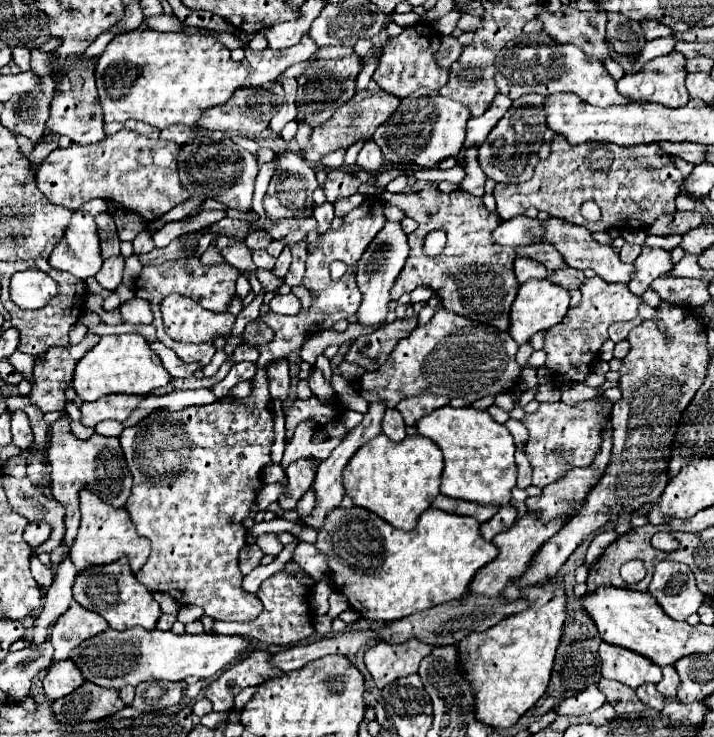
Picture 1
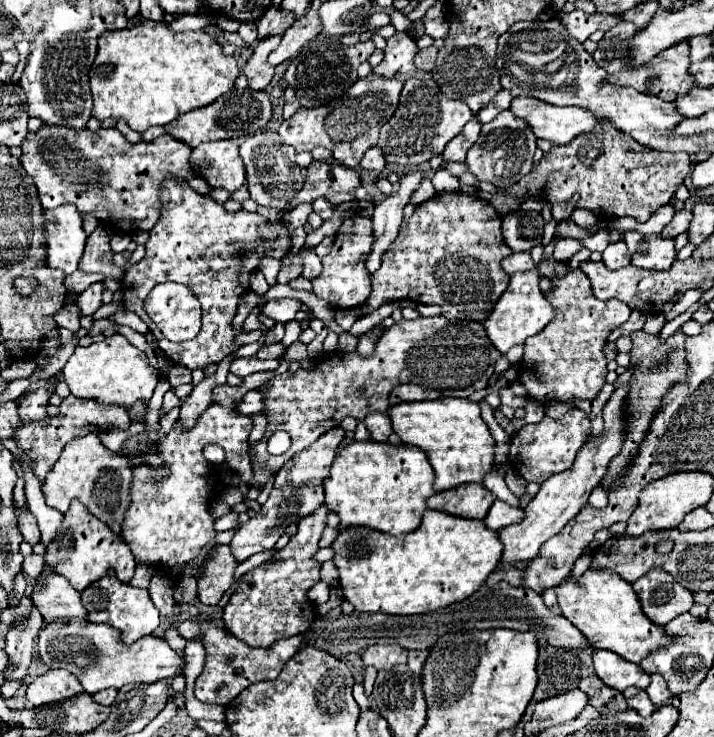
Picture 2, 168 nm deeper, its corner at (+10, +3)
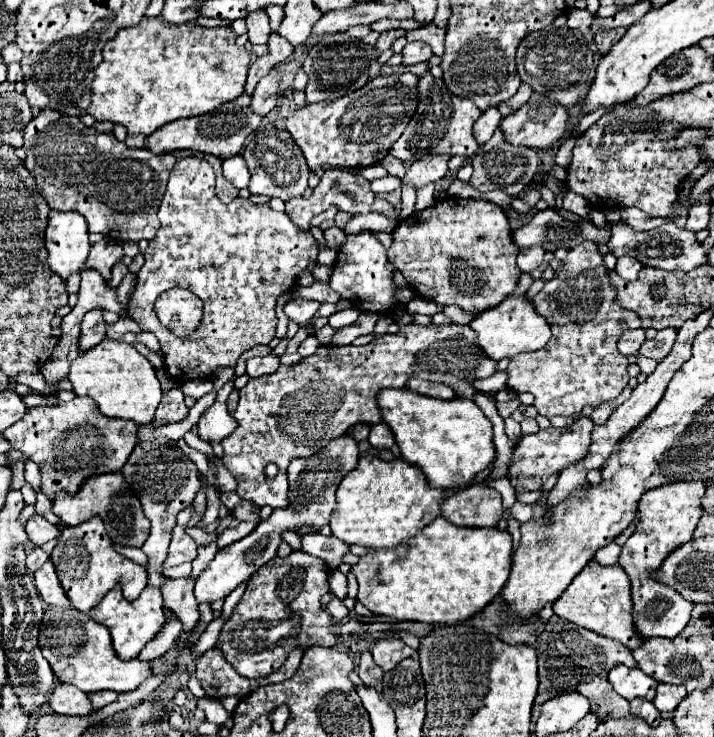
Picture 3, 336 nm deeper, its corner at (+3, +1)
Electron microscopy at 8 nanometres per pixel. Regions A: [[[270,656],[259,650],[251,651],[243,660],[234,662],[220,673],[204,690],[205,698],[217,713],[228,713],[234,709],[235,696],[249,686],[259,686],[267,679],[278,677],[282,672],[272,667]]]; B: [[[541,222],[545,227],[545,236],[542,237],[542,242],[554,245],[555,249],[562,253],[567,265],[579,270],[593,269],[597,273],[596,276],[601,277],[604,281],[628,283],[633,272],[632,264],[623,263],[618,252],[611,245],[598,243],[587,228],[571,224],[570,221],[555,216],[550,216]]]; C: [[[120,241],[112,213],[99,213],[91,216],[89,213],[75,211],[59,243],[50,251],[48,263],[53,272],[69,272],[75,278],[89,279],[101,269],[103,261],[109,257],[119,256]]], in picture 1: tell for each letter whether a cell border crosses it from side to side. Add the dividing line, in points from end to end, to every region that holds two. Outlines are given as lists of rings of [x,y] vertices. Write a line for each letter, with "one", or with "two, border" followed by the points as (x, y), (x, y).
A: one
B: one
C: two, border (94, 216), (93, 220), (99, 238), (100, 254), (104, 259)

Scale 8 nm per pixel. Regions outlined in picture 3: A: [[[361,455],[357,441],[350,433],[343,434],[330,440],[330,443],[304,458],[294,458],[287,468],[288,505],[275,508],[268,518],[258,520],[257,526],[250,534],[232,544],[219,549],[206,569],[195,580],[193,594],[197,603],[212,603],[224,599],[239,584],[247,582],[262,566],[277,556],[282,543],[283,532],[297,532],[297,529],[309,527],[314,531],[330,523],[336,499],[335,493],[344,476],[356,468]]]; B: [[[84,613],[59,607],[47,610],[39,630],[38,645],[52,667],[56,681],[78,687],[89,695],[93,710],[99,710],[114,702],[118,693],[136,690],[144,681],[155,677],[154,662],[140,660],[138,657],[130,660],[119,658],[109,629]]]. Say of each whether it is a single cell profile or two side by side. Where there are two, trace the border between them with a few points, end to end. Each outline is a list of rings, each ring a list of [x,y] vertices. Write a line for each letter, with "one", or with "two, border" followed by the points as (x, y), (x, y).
A: one
B: two, border (117, 693), (106, 689), (93, 691), (89, 695)

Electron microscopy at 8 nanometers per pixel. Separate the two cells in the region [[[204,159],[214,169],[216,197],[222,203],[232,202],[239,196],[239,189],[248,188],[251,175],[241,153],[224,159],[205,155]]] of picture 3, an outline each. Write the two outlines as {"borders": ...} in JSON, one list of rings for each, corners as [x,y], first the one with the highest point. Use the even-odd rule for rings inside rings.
{"borders":[[[[241,153],[222,159],[222,173],[236,189],[248,188],[251,175]]],[[[205,155],[204,159],[212,165],[215,173],[215,191],[216,197],[221,200],[222,203],[229,203],[235,200],[239,195],[239,189],[236,189],[231,182],[228,182],[222,173],[222,159],[213,155]]]]}

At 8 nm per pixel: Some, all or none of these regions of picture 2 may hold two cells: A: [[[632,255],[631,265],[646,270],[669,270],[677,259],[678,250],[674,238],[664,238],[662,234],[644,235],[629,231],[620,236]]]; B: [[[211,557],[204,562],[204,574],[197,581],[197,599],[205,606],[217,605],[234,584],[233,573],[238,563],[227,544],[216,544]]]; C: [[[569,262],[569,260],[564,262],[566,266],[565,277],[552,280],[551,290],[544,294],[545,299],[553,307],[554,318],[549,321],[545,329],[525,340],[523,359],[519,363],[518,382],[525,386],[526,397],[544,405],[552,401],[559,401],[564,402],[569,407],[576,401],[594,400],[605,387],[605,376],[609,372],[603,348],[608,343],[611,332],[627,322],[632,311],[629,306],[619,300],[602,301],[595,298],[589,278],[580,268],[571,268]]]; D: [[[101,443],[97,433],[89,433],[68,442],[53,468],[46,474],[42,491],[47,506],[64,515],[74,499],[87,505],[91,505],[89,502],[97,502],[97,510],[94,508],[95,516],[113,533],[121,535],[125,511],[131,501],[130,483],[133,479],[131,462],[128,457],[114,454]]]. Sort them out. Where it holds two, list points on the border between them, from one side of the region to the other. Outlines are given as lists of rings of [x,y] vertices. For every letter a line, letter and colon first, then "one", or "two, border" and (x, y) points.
A: one
B: one
C: one
D: one

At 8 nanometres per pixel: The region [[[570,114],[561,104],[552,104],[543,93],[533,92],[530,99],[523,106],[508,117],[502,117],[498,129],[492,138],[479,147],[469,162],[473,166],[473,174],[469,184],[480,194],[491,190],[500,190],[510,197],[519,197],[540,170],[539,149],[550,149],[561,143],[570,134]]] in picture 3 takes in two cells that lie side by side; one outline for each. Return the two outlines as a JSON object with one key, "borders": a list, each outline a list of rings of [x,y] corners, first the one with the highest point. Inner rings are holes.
{"borders":[[[[533,92],[530,99],[523,106],[508,117],[502,117],[500,130],[515,146],[528,146],[530,149],[550,149],[561,143],[563,138],[570,134],[570,114],[561,104],[552,104],[543,93]]],[[[498,127],[492,138],[479,147],[479,152],[470,158],[469,162],[474,169],[469,184],[480,194],[500,190],[510,197],[519,197],[527,190],[528,185],[533,183],[535,174],[540,170],[541,160],[538,151],[539,149],[530,149],[528,146],[513,145]]]]}

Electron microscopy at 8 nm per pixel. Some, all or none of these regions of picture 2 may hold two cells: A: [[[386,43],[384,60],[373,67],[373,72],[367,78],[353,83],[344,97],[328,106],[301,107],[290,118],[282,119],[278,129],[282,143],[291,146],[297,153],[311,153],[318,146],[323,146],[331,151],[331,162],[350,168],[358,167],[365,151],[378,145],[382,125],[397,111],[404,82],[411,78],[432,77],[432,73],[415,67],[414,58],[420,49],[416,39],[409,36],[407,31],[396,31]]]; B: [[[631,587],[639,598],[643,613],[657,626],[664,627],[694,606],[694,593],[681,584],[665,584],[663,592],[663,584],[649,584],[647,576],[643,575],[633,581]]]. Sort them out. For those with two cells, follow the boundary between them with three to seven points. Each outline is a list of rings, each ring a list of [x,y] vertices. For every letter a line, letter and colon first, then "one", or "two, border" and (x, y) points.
A: two, border (373, 72), (379, 76), (394, 77), (403, 83)
B: one

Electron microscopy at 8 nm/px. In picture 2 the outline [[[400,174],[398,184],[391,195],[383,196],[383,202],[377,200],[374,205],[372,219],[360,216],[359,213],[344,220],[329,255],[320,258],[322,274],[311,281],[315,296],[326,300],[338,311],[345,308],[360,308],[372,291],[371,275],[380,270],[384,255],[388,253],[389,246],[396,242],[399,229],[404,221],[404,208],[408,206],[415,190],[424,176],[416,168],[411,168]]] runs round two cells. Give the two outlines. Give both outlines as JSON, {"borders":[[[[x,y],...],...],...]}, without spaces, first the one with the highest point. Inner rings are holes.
{"borders":[[[[411,168],[405,172],[409,174],[400,174],[398,184],[391,195],[383,196],[383,202],[377,200],[374,205],[372,225],[374,231],[374,242],[372,249],[366,257],[366,270],[369,274],[376,273],[388,253],[389,246],[396,242],[399,235],[399,229],[404,221],[404,208],[408,206],[415,190],[424,176],[416,168]]],[[[359,213],[344,220],[329,255],[320,258],[322,274],[311,281],[315,296],[326,300],[338,311],[345,308],[360,308],[372,291],[372,280],[366,270],[366,257],[374,242],[372,219],[360,216]]]]}

